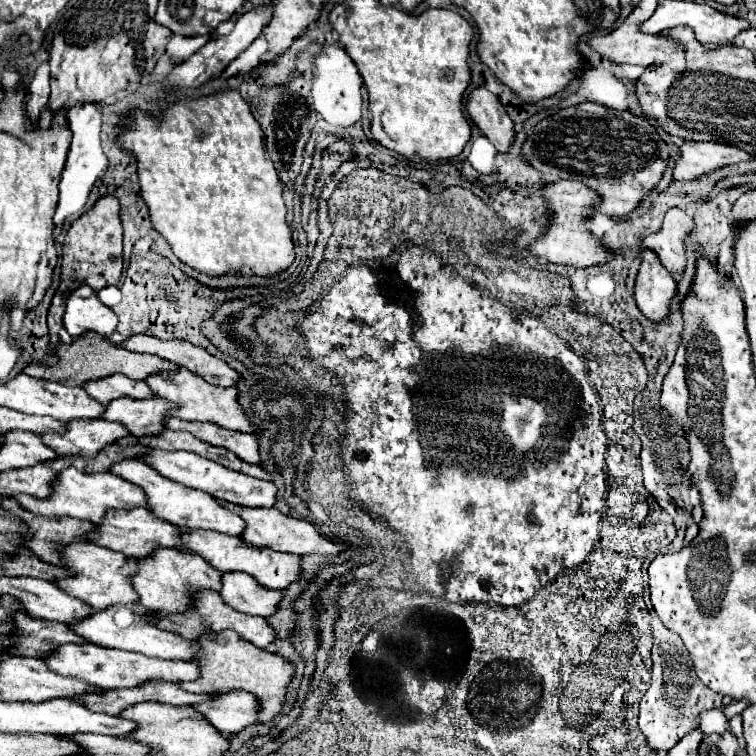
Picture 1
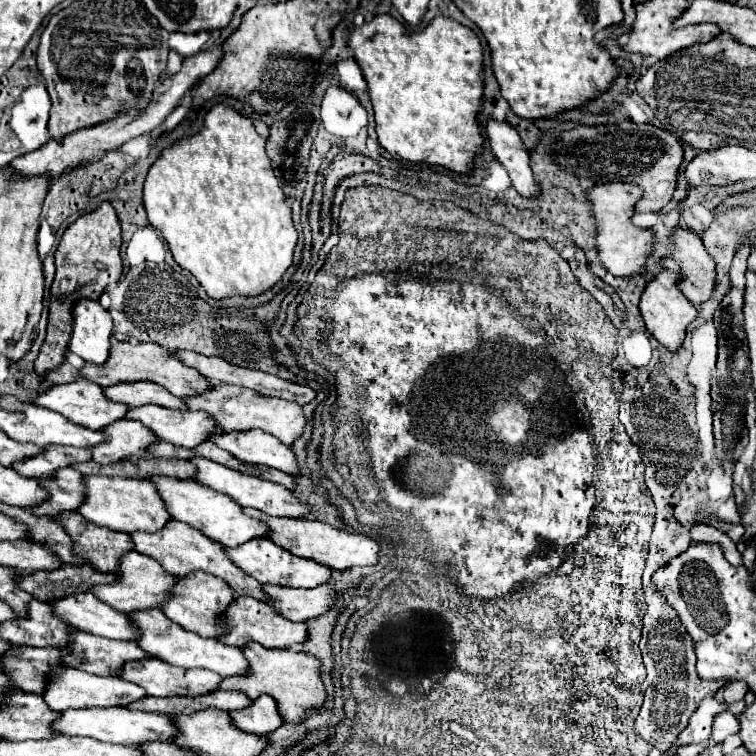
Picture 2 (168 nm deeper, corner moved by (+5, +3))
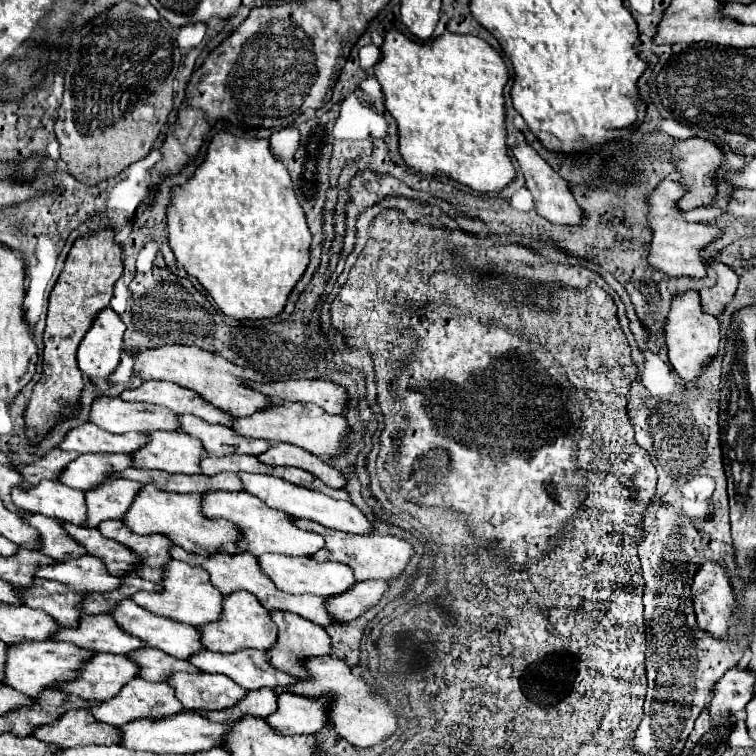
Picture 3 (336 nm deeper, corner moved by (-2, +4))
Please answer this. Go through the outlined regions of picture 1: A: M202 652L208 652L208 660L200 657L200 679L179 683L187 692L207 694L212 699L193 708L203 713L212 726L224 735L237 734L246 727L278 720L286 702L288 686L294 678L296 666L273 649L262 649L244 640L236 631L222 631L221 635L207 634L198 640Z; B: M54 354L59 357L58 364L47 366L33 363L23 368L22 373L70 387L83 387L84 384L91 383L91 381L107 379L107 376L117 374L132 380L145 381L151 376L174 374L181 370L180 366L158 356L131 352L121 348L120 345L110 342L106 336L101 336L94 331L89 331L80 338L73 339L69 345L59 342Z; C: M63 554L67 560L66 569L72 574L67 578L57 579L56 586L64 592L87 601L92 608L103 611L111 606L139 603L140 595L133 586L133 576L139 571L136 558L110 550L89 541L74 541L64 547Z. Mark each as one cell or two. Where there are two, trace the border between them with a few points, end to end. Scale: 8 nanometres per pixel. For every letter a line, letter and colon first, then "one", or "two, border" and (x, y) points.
A: two, border (212, 696), (230, 690), (252, 693), (262, 706), (258, 712), (261, 721)
B: one
C: one

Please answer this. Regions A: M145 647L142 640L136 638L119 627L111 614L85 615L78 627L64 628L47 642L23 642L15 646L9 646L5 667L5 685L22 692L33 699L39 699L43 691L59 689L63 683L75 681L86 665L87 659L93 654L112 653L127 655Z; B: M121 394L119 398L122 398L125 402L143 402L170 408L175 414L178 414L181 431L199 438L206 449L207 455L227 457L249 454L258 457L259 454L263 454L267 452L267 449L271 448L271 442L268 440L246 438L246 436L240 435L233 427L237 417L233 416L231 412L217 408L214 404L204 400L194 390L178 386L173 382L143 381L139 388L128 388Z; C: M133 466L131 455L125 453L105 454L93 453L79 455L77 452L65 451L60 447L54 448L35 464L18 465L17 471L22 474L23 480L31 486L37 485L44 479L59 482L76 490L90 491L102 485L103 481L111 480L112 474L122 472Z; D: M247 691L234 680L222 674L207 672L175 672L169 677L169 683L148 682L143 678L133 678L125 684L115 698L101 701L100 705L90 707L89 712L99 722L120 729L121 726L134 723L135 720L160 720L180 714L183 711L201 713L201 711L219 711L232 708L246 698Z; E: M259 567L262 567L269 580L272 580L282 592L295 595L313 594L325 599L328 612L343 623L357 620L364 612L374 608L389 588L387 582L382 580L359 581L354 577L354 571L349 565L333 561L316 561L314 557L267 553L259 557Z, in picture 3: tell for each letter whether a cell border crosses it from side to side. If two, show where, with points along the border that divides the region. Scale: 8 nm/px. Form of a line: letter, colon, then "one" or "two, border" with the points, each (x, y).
A: two, border (53, 639), (70, 641), (80, 647), (92, 649), (96, 652)
B: two, border (178, 415), (193, 414), (208, 422), (232, 427)
C: two, border (79, 455), (63, 469), (59, 476), (59, 481)
D: two, border (169, 683), (174, 690), (175, 697), (185, 710)
E: two, border (359, 582), (346, 591), (331, 595), (325, 599)

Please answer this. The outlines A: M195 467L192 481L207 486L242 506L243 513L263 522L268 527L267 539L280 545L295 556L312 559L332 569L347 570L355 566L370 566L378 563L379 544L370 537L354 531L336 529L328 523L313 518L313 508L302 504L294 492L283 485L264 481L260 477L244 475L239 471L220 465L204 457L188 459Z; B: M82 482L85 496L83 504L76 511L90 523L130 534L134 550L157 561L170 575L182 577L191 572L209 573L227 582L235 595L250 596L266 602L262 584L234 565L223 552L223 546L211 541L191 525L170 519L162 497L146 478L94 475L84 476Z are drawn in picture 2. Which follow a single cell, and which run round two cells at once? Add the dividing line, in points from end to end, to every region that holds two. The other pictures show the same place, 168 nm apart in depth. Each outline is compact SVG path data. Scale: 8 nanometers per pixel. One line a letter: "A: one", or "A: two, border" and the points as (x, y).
A: two, border (242, 508), (244, 506), (254, 507), (273, 516), (312, 517)
B: two, border (170, 519), (156, 531), (133, 531), (129, 533)

